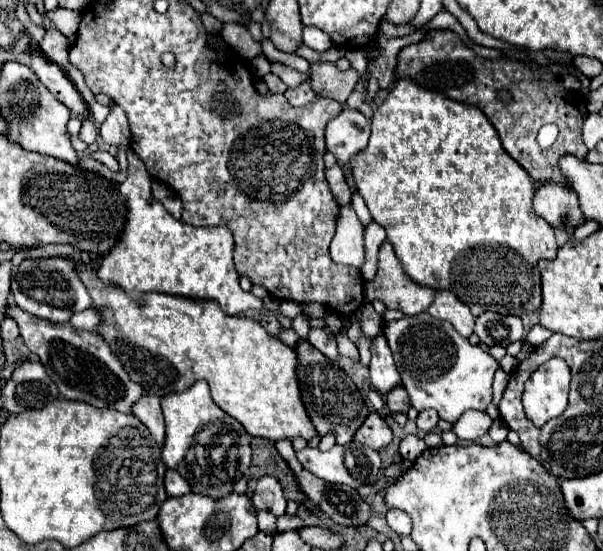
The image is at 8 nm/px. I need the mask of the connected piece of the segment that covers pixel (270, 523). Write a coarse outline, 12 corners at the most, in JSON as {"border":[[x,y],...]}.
{"border":[[256,511],[260,531],[274,533],[276,517],[270,511]]}

